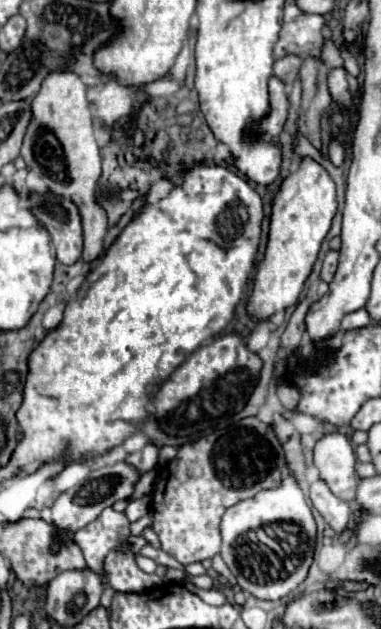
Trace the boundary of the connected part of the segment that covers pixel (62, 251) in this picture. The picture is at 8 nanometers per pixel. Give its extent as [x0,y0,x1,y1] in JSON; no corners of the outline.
[28,191,82,265]

